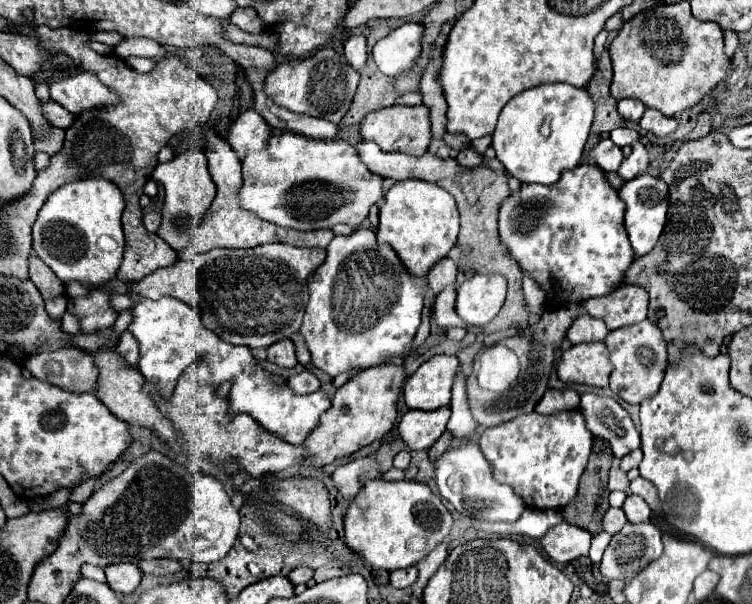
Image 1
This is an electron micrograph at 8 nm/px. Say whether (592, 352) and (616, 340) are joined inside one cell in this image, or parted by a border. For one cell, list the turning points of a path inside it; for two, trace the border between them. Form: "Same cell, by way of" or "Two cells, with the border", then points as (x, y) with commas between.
Two cells, with the border (604, 341), (606, 343), (606, 346), (608, 347), (610, 362), (613, 364), (613, 370), (610, 374), (609, 379), (609, 387)

